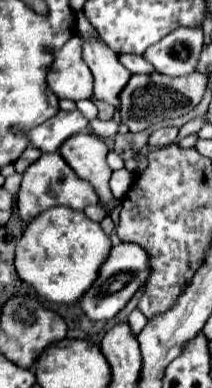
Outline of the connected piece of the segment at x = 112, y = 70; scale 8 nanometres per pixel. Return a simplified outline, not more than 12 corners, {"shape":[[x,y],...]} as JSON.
{"shape":[[103,40],[83,42],[95,98],[119,110],[131,72]]}

